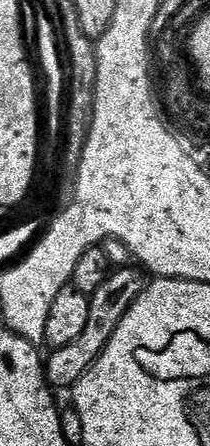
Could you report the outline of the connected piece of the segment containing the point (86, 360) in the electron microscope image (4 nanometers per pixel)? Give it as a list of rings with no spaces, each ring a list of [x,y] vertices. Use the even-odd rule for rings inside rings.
[[[131,265],[112,270],[107,280],[101,285],[101,289],[97,289],[97,293],[89,296],[91,301],[89,322],[85,324],[85,330],[70,345],[56,347],[50,352],[51,356],[49,354],[46,356],[47,381],[52,388],[74,388],[75,383],[81,381],[84,373],[97,361],[97,357],[101,357],[105,345],[109,345],[109,337],[113,337],[117,325],[121,325],[121,317],[125,317],[125,313],[131,308],[133,301],[137,301],[137,297],[143,292],[144,272],[142,270],[134,271],[134,269],[139,270]]]

